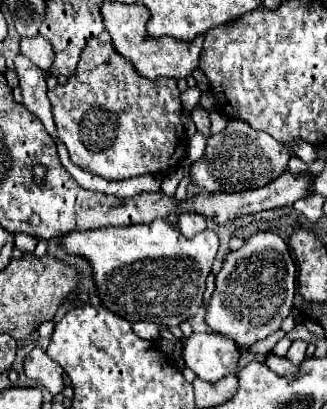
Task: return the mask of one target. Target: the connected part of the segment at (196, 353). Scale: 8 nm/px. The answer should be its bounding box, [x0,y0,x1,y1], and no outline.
[184,333,242,383]

